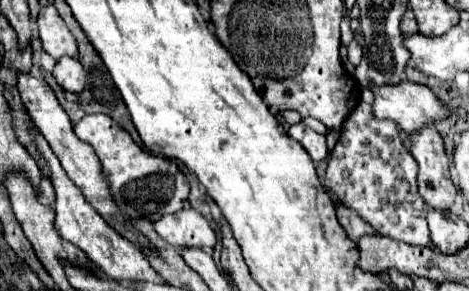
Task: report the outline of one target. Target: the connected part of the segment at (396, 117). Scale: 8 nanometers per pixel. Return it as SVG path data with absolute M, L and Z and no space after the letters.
M402 82L400 86L370 86L374 90L374 114L380 120L392 120L396 122L406 134L414 134L422 130L428 124L434 124L438 120L444 120L450 116L450 108L440 102L436 94L424 84L414 84L414 82Z

